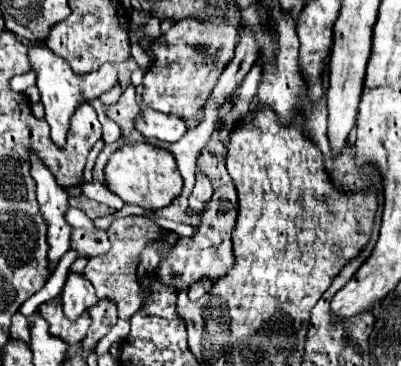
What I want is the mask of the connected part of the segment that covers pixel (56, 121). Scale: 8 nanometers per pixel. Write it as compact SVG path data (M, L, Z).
M42 44L30 46L28 56L30 56L32 68L38 72L36 84L40 88L42 104L46 108L46 122L50 124L50 138L52 138L52 142L58 148L64 148L66 134L70 130L70 118L74 116L76 108L82 106L84 102L90 102L94 98L100 98L104 92L108 92L110 88L114 88L114 84L116 84L116 68L110 66L110 64L106 64L106 66L102 66L102 70L98 70L94 74L76 76L70 70L70 66L66 66L66 62L62 62L62 58L58 58L52 50L48 50Z

